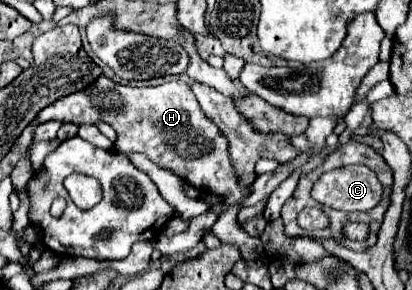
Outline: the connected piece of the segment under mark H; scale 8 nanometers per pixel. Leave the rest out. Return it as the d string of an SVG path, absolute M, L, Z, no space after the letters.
M102 75L94 85L86 87L84 91L62 97L54 105L42 109L32 123L40 125L46 121L60 121L74 125L104 121L116 131L118 151L142 153L158 167L172 171L174 175L184 179L188 185L194 185L196 189L228 191L222 203L224 211L218 215L216 223L212 225L214 235L218 235L220 241L234 241L234 245L240 247L240 253L246 261L252 261L264 253L262 241L242 231L236 221L236 215L242 209L242 201L250 195L252 189L240 185L234 167L230 163L228 139L202 113L188 83L170 81L156 87L126 87Z

